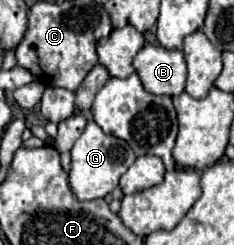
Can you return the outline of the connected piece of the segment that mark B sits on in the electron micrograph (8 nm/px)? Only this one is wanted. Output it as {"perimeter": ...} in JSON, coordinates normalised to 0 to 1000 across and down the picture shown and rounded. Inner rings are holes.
{"perimeter":[[[624,176],[573,233],[573,282],[615,363],[658,388],[752,396],[786,371],[795,249],[769,200],[718,208],[684,184]]]}

